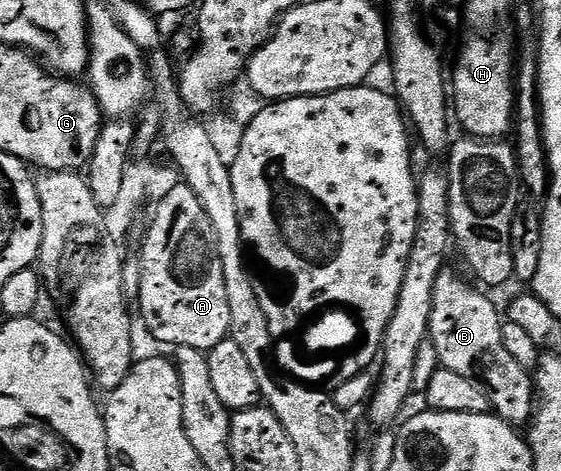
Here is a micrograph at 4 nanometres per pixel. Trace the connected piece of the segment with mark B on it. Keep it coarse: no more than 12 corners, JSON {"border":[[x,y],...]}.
{"border":[[451,268],[427,329],[442,369],[516,428],[532,375],[505,349],[500,307]]}

